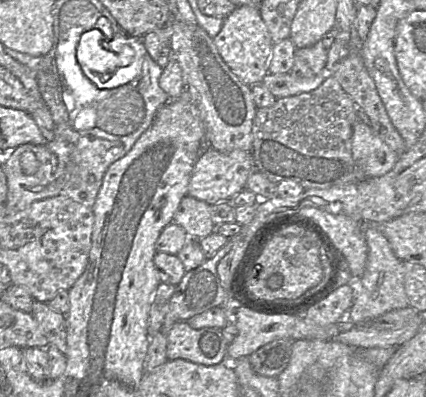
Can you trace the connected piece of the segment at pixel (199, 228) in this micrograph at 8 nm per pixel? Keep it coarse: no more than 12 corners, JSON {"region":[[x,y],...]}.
{"region":[[188,195],[173,222],[190,240],[216,230],[210,205]]}

